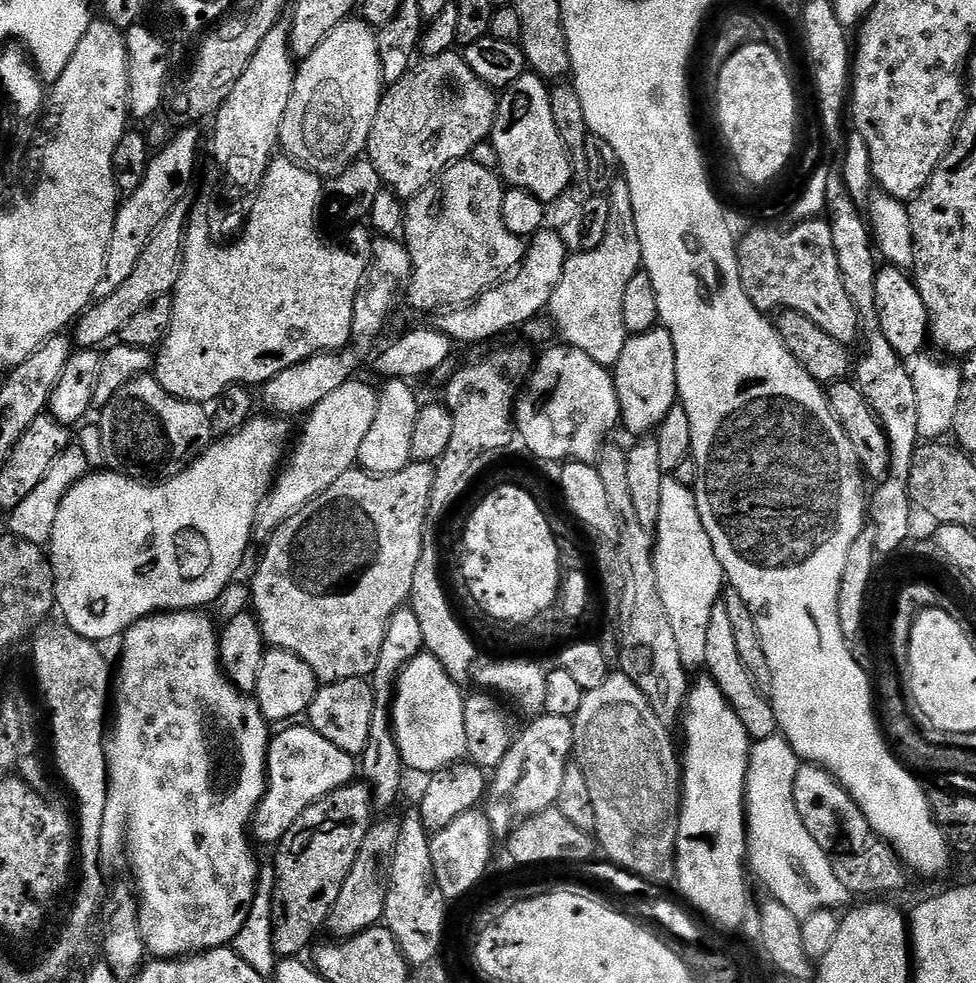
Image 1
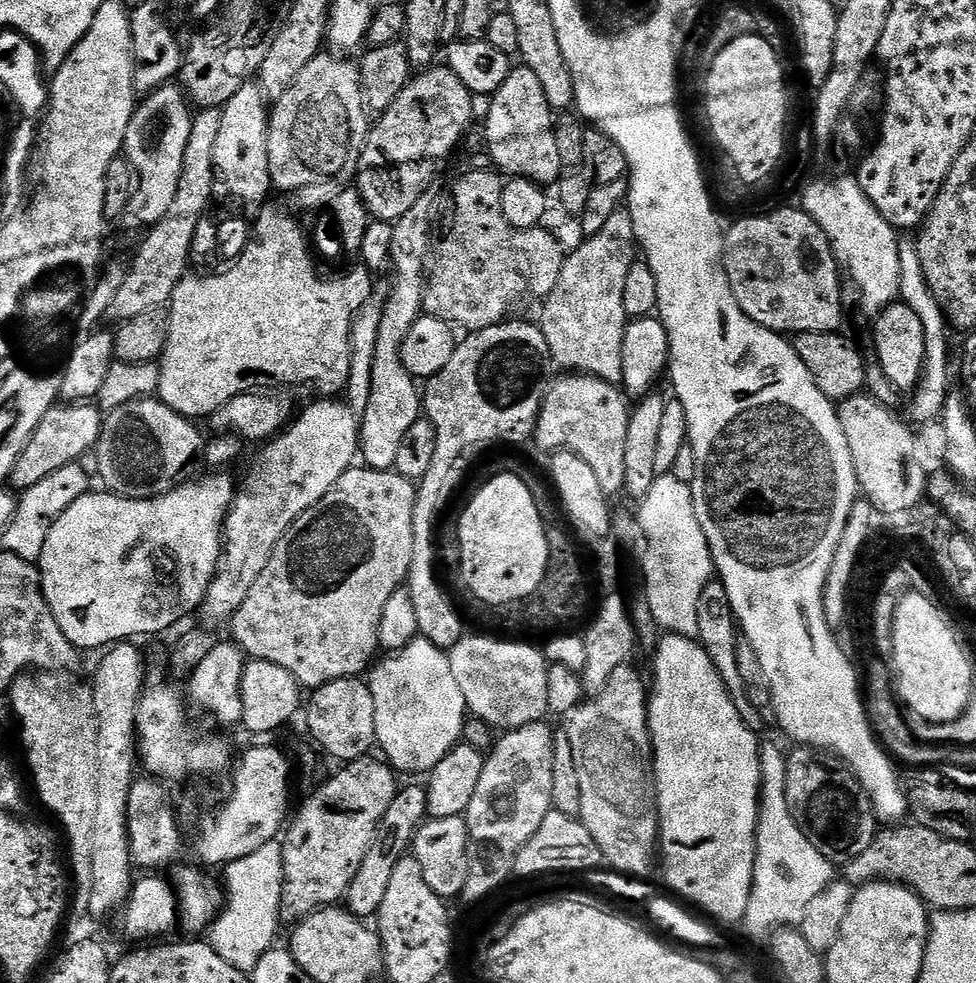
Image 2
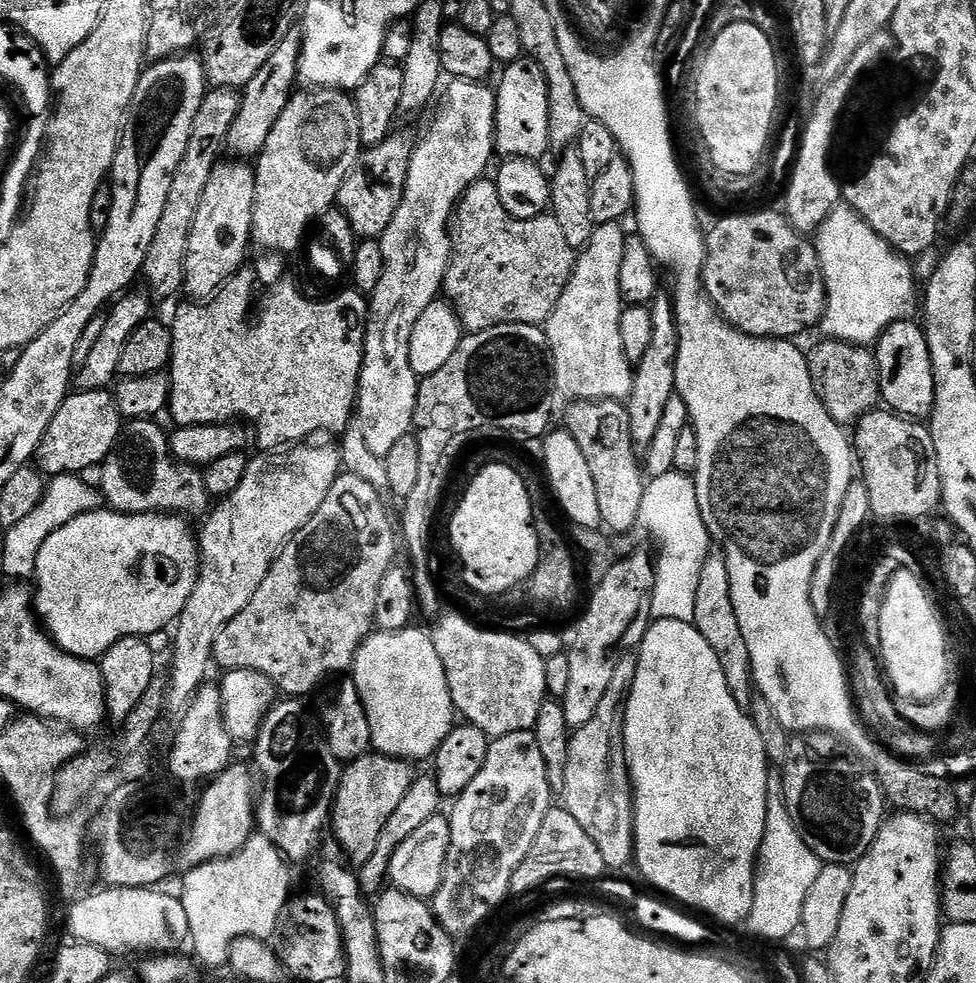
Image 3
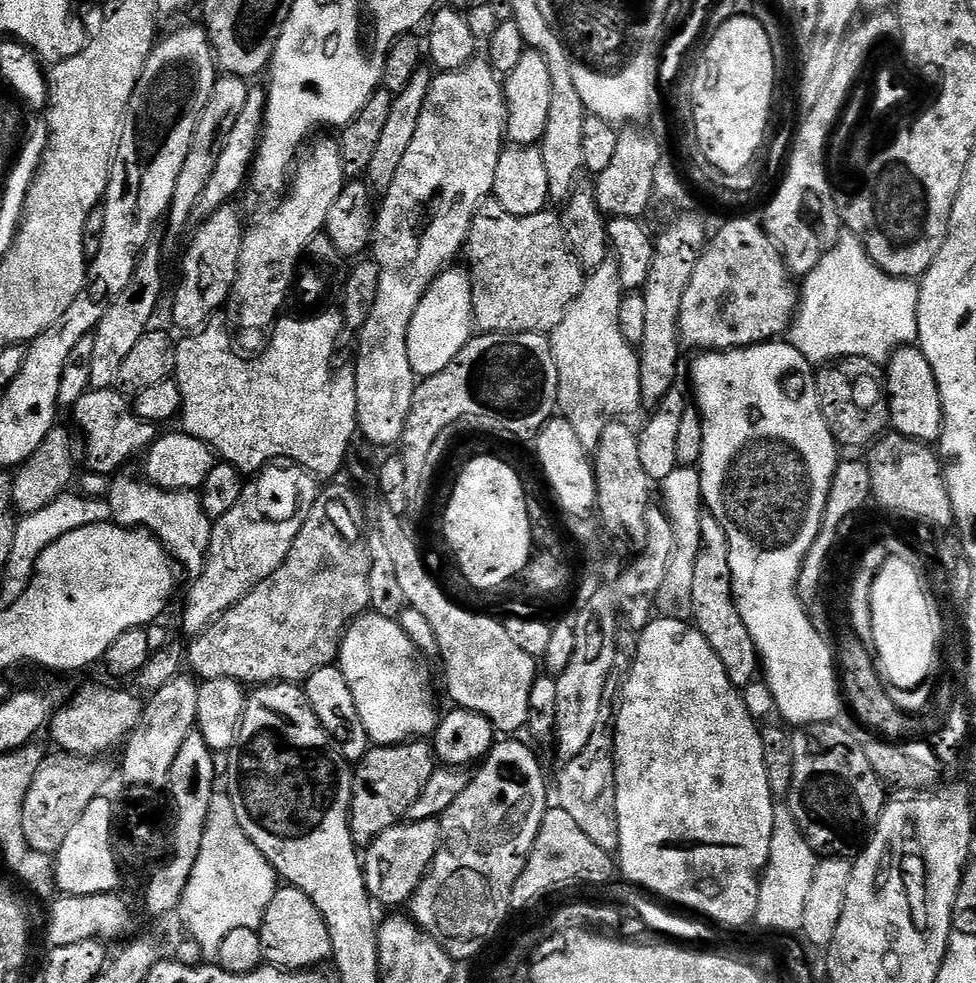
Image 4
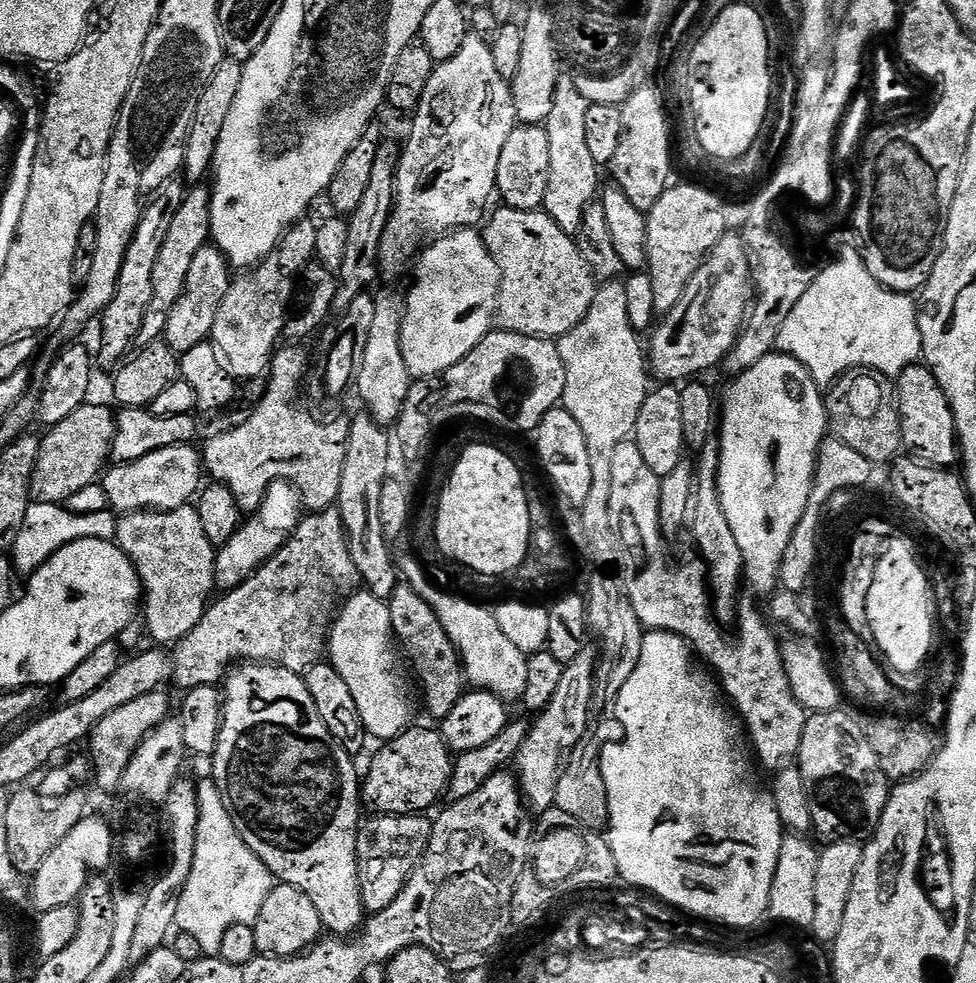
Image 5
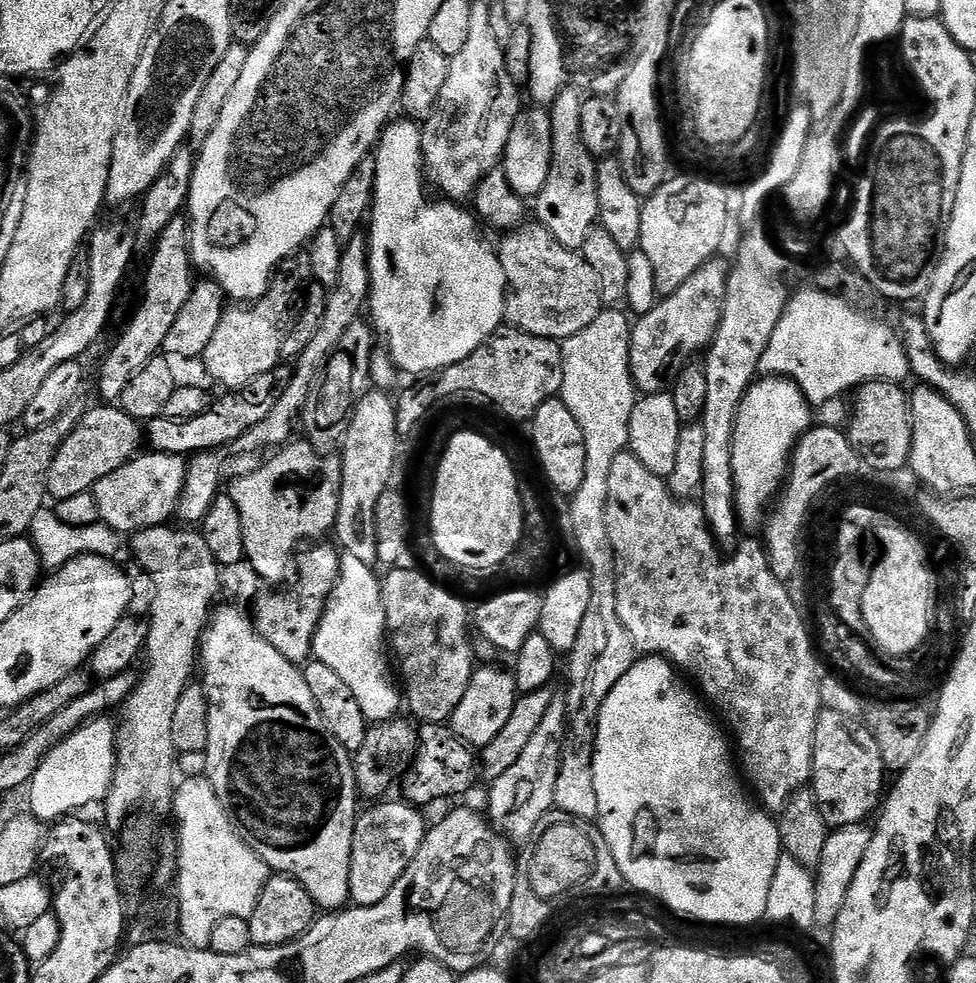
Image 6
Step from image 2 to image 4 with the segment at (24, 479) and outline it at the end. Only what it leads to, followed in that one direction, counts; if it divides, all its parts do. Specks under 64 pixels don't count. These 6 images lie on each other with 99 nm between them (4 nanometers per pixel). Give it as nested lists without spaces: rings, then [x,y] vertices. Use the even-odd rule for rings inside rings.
[[[92,388],[82,394],[76,404],[71,405],[70,412],[84,435],[85,446],[88,447],[88,468],[100,476],[111,477],[119,473],[123,469],[120,467],[135,452],[143,453],[151,448],[152,441],[158,435],[157,425],[138,418],[129,397],[116,388]]]

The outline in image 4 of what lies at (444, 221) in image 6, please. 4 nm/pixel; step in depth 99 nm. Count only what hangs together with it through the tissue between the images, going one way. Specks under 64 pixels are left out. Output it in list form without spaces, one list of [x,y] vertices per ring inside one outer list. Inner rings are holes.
[[[449,266],[437,276],[436,281],[426,290],[422,302],[418,302],[418,310],[414,310],[414,319],[410,321],[408,331],[408,353],[410,366],[417,377],[433,376],[438,370],[446,370],[450,362],[454,362],[454,354],[466,346],[466,342],[474,335],[474,321],[472,318],[472,277],[463,267]]]

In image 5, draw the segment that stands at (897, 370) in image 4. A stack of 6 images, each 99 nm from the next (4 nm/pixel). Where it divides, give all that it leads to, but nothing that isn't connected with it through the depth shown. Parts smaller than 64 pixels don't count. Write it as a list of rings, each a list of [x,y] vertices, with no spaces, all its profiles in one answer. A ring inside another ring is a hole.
[[[917,362],[900,373],[894,384],[900,406],[900,438],[909,457],[934,468],[951,469],[958,460],[954,414],[946,402],[946,394],[938,386],[938,378],[923,363]]]

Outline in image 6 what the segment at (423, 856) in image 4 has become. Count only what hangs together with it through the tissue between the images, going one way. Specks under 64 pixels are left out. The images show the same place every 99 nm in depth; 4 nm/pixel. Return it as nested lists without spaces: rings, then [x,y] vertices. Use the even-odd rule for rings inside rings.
[[[388,802],[377,803],[369,812],[361,811],[356,821],[350,858],[350,900],[358,908],[382,902],[394,890],[394,882],[402,878],[424,841],[426,823],[419,807],[407,802],[384,803]]]

